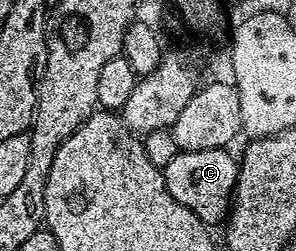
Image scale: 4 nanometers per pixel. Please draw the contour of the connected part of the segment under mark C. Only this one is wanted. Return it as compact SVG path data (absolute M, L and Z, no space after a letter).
M224 147L186 149L170 159L170 163L162 171L170 195L174 195L174 199L178 199L182 207L190 207L190 211L194 211L194 215L198 215L198 219L202 219L209 227L215 227L219 221L221 224L229 214L228 188L231 188L233 168L238 161L228 152Z

